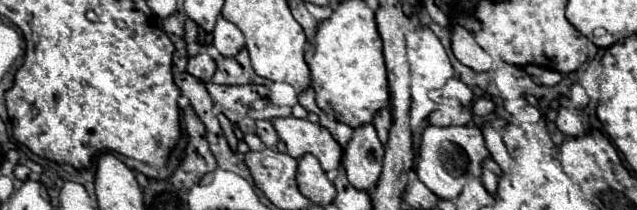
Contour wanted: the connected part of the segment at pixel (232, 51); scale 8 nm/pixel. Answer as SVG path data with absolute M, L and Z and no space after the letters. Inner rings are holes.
M219 18L217 28L213 32L213 44L221 56L235 56L245 46L245 38L235 24L227 22L225 18Z

